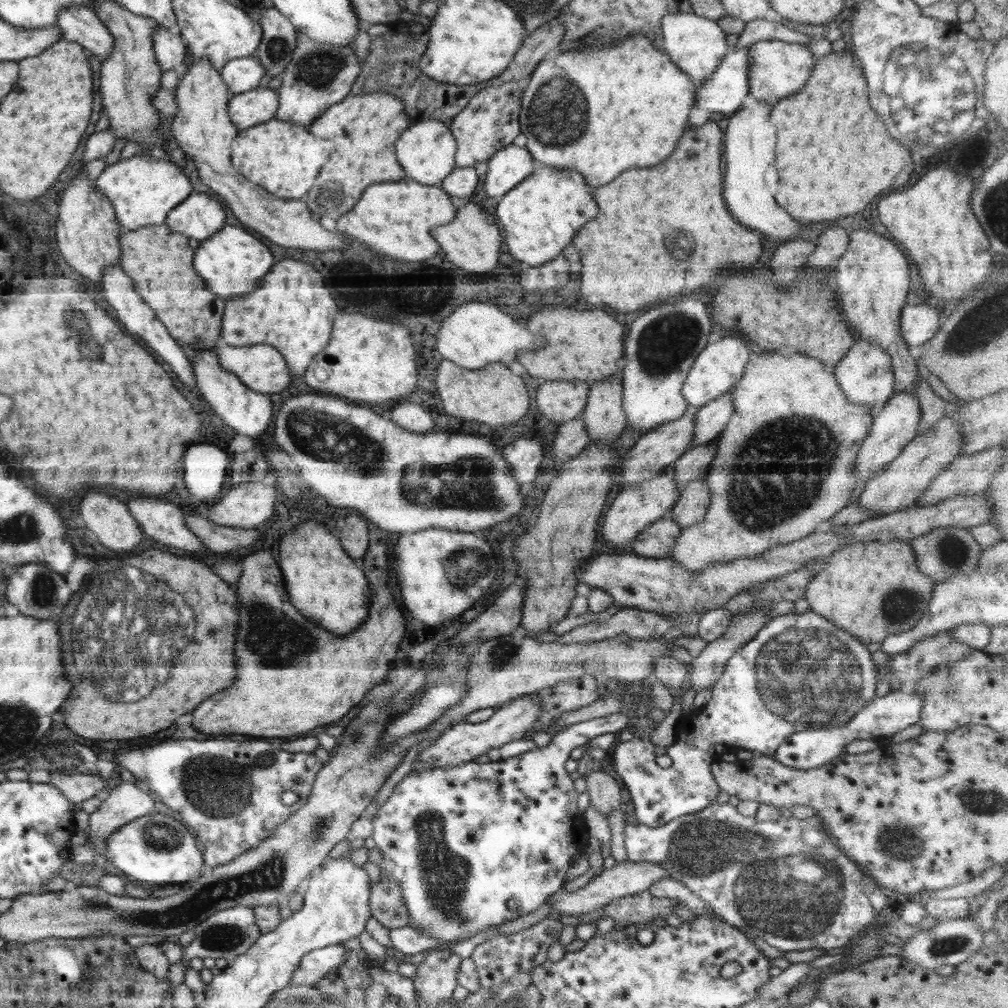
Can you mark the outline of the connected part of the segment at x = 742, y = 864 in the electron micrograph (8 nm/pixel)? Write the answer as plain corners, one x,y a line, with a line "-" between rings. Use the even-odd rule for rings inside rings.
713,803
702,811
680,816
662,826
628,824
624,826
624,846
628,862
660,863
668,877
680,881
694,895
704,900
723,920
750,938
760,938
778,950
825,949
828,953
848,946
878,918
888,905
883,888
864,872
838,844
829,837
819,846
811,846
806,832
823,832
825,825
814,816
756,821
742,816
732,804

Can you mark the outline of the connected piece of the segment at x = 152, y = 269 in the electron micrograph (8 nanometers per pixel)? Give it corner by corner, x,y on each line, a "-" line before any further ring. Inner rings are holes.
165,223
126,230
121,235
121,270
136,286
144,303
155,311
158,320
168,329
178,345
194,347
205,342
207,348
221,345
222,299
206,288
196,274
192,258
195,250
188,246
189,237
174,232

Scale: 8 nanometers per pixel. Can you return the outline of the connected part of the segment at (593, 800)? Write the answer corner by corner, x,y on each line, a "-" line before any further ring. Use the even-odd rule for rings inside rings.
602,770
592,772
586,776
587,793
590,795
590,805
596,812
608,817
617,810
621,804
620,786
616,780

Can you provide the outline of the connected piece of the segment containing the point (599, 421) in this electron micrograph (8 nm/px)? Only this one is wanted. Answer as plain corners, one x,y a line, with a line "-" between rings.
612,374
600,382
589,385
588,400
580,418
586,426
590,443
611,443
620,437
627,425
623,410
623,384
620,374

